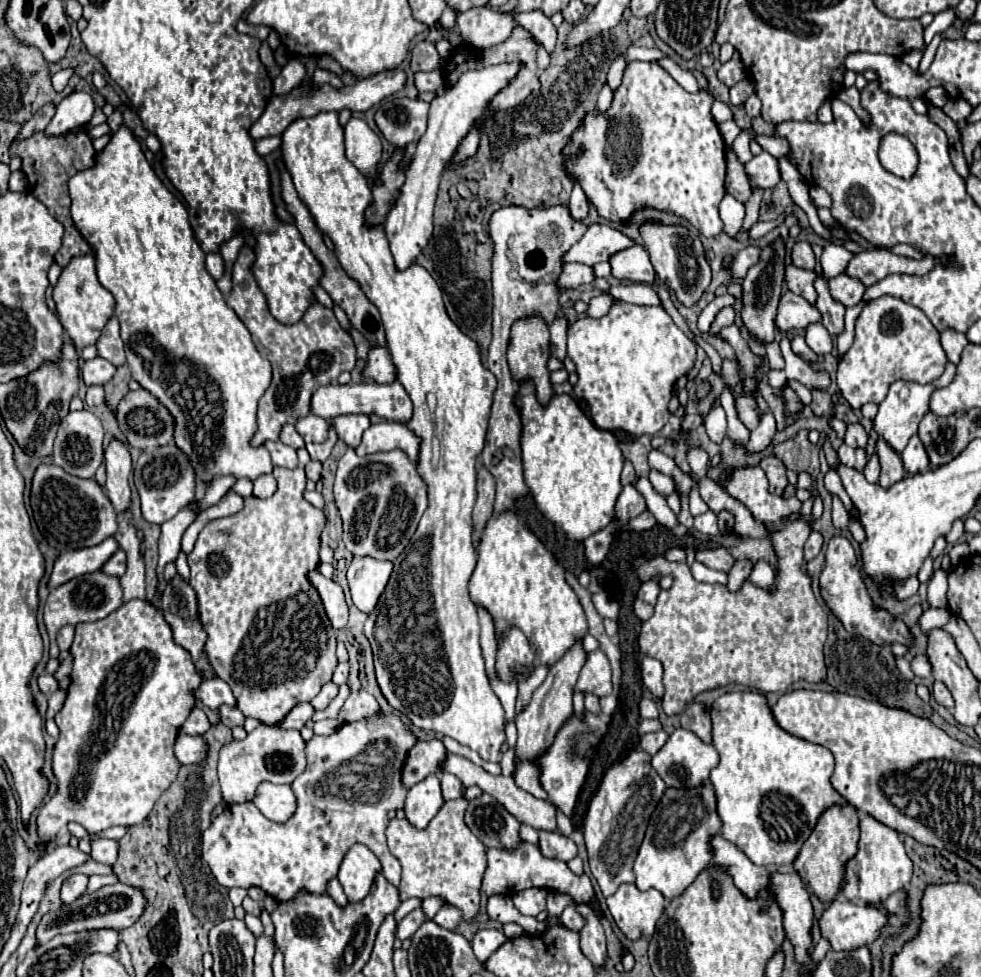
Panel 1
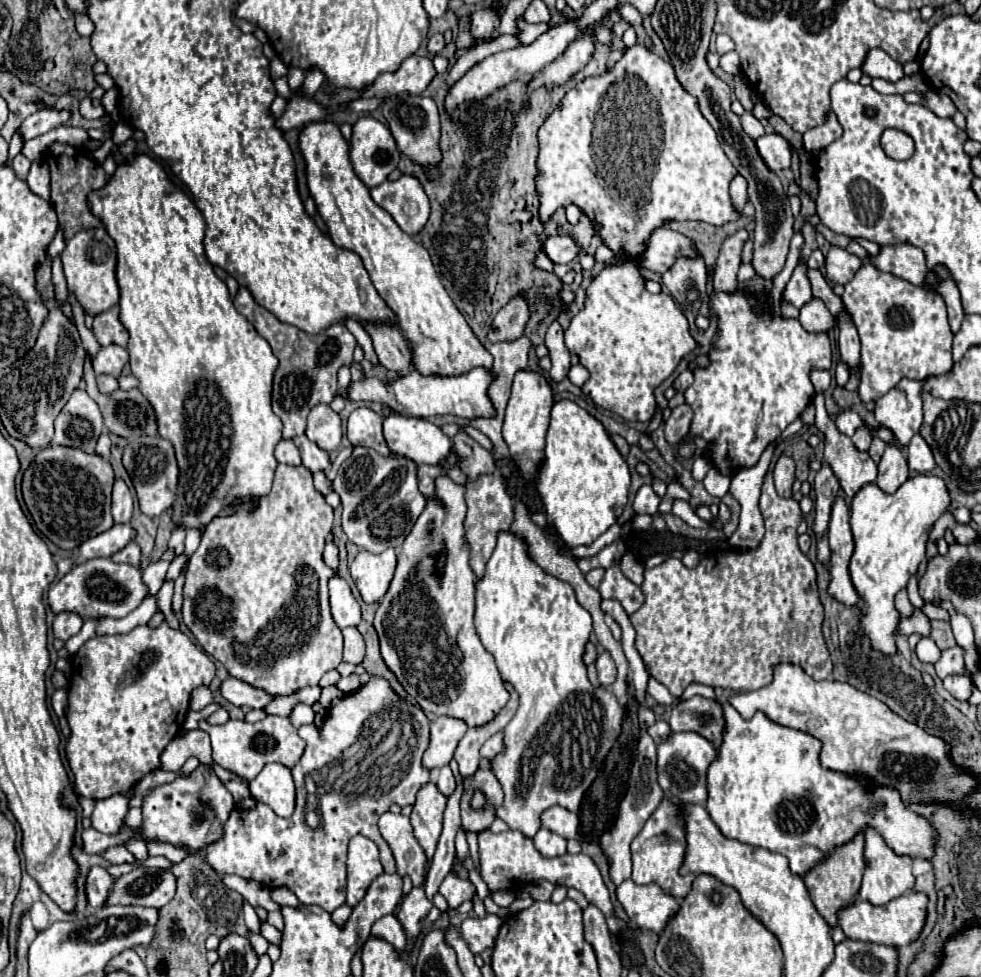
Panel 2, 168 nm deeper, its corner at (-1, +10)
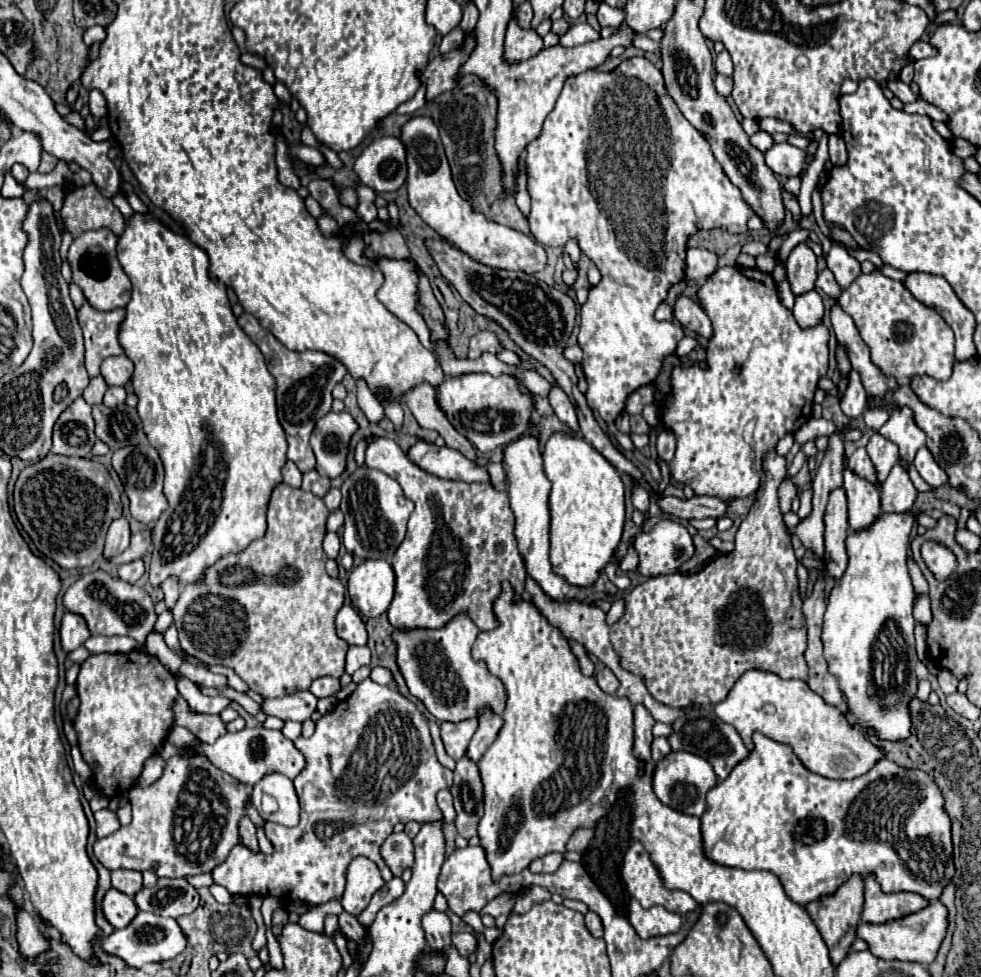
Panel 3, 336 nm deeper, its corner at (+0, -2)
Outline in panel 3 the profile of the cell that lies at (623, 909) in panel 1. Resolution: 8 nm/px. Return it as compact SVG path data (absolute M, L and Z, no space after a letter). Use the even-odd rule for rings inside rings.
M636 900L630 902L628 920L630 920L630 924L634 926L634 930L640 938L674 934L682 926L682 916L680 914L668 912L664 906L652 906L652 908L646 910Z

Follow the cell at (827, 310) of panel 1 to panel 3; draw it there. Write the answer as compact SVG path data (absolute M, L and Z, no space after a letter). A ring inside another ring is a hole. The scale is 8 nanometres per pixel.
M856 370L850 372L848 376L848 388L846 388L846 396L842 398L840 406L844 410L844 414L850 418L850 420L856 420L858 416L864 414L866 410L866 392L864 392L864 386L860 382L860 376Z

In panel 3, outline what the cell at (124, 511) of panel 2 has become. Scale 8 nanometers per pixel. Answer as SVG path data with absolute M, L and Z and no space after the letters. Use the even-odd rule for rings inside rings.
M124 518L114 520L110 524L110 530L108 530L108 536L106 536L104 560L110 560L110 558L122 554L122 550L126 550L128 542L130 542L130 526L128 526L128 520L124 520Z

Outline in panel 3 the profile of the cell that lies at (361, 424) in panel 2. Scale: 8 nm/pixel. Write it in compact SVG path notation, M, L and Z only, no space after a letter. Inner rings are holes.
M378 438L376 442L370 442L366 448L366 466L384 472L392 480L396 480L406 498L414 502L414 512L408 520L408 532L404 542L398 546L392 558L392 570L396 576L396 590L394 600L388 608L388 622L396 630L434 630L438 626L446 626L454 614L466 614L474 620L474 624L480 630L494 630L498 626L498 618L494 618L494 598L498 598L502 590L502 582L508 580L514 588L516 600L522 600L524 596L524 582L526 582L526 570L522 556L516 548L516 536L514 536L514 514L510 510L508 492L498 492L492 484L468 484L460 480L444 480L438 476L428 474L410 458L406 458L406 452L400 450L400 446L390 438Z

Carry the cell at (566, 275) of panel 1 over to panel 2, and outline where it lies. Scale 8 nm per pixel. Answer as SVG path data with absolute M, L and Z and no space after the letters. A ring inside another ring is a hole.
M513 296L511 302L503 310L499 310L499 314L495 316L491 330L489 330L489 340L499 342L499 340L519 338L525 330L529 316L531 316L529 298Z

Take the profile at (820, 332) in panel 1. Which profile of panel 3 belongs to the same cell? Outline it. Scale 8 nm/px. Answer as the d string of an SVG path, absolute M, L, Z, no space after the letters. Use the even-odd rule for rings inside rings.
M810 290L810 292L806 292L806 294L796 296L792 314L794 314L796 322L798 322L802 328L810 328L810 326L818 324L818 322L822 320L822 314L824 314L824 306L822 306L820 294L818 294L816 290Z

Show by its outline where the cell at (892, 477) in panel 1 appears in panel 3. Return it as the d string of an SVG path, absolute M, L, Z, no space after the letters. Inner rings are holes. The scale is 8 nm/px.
M894 466L880 488L880 504L886 514L902 514L908 512L916 502L916 488L902 466Z

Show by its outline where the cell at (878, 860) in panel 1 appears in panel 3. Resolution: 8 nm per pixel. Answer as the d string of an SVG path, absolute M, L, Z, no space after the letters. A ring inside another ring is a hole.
M874 876L864 880L864 900L866 902L864 902L864 912L862 912L862 922L870 922L870 924L884 924L890 920L900 920L928 906L926 898L912 892L884 894L880 884L874 880Z

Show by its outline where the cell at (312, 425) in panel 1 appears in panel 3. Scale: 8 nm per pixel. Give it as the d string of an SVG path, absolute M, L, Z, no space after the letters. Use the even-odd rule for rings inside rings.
M328 412L316 422L310 446L316 454L316 468L326 478L338 478L346 470L346 456L352 434L358 430L348 412Z

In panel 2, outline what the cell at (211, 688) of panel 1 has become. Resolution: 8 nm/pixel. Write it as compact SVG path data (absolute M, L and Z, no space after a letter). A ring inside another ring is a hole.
M227 678L221 682L221 696L235 706L251 706L251 708L265 708L271 702L271 696L265 690L253 688L237 678Z

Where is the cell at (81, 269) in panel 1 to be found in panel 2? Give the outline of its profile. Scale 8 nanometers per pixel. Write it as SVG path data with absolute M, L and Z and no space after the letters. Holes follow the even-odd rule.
M105 228L81 230L69 242L65 252L61 254L67 290L75 294L83 312L89 316L97 316L119 302L119 288L115 282L115 242L109 238Z

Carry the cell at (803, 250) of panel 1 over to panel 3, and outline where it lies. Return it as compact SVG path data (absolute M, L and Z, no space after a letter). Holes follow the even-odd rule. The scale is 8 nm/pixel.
M826 268L826 270L822 270L820 274L818 274L818 280L816 280L816 286L818 288L822 288L830 298L838 298L840 296L840 292L842 292L842 288L838 286L838 282L836 282L836 278L834 278L834 274Z

